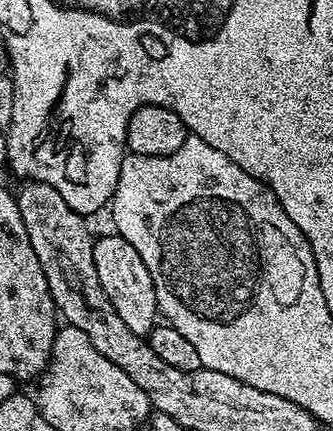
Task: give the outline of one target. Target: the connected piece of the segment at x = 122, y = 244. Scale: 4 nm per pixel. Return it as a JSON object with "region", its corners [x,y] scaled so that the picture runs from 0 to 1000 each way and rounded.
{"region":[[[327,541],[285,557],[279,596],[306,673],[330,689],[357,733],[378,745],[381,761],[420,780],[444,780],[474,740],[468,682],[450,624],[438,624],[426,596],[414,596],[402,568],[390,568],[390,559],[378,559],[363,545]]]}

